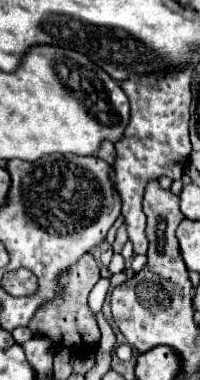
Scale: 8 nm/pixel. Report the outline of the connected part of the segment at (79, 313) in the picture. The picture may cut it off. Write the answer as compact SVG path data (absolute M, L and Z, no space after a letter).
M85 253L79 259L77 267L71 267L63 275L61 281L65 285L63 295L57 301L41 307L41 311L37 311L37 315L31 319L29 329L37 337L39 335L45 335L55 345L61 345L61 347L93 347L99 341L99 327L97 327L95 315L87 307L87 297L89 297L89 291L99 281L99 263L89 253Z

